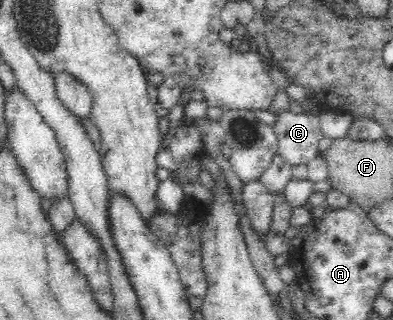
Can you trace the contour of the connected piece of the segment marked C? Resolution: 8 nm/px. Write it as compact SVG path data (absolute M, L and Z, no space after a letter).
M278 111L274 113L275 131L278 140L278 154L292 167L311 162L317 155L319 141L324 135L320 129L320 112L293 113Z

